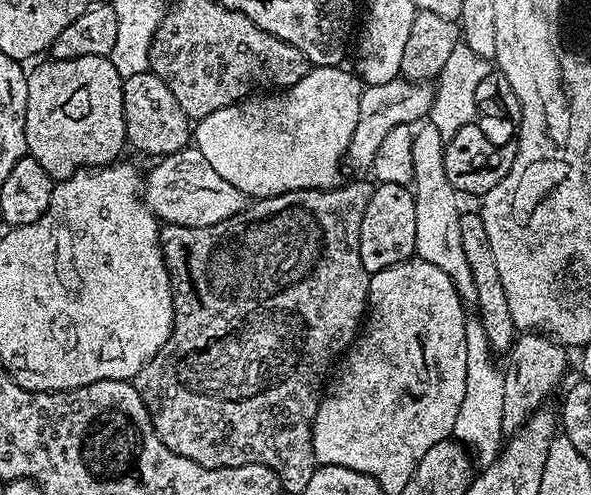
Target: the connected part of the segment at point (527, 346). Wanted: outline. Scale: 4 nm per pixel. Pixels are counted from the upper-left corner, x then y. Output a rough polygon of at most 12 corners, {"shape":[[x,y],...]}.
{"shape":[[523,331],[502,366],[504,434],[540,412],[568,350]]}

